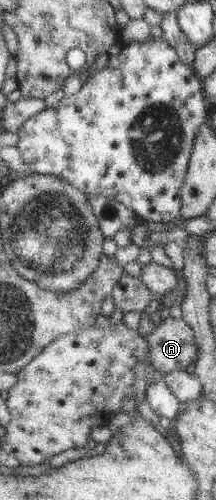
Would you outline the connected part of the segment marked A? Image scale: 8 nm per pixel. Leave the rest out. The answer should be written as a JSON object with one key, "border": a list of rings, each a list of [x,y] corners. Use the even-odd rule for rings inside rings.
{"border":[[[167,318],[147,336],[150,364],[156,371],[168,375],[185,371],[199,358],[199,344],[195,332],[186,322]]]}

